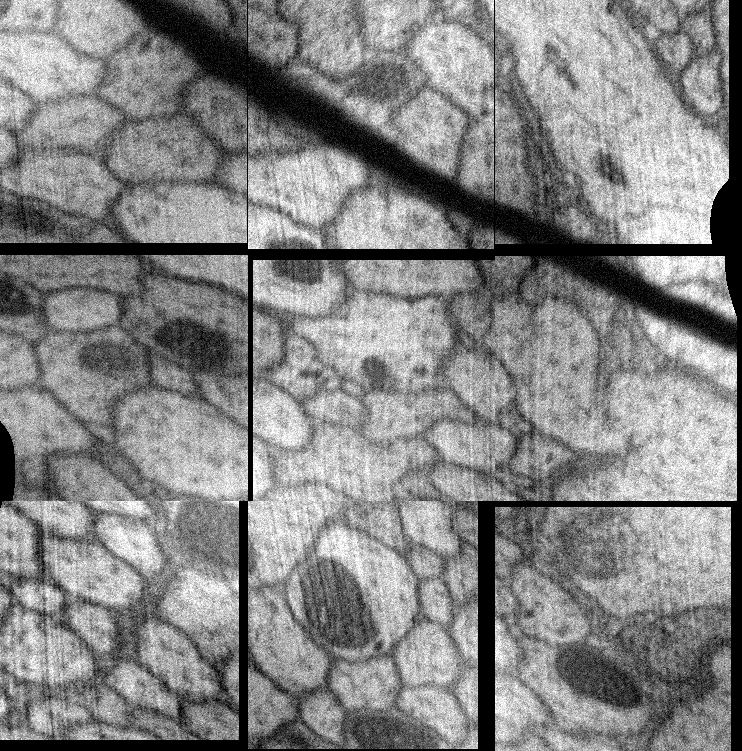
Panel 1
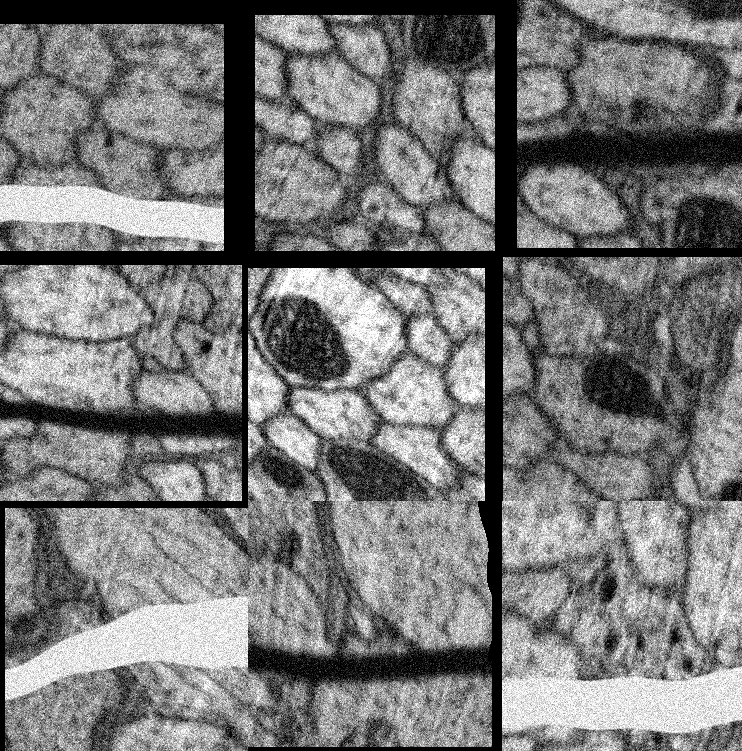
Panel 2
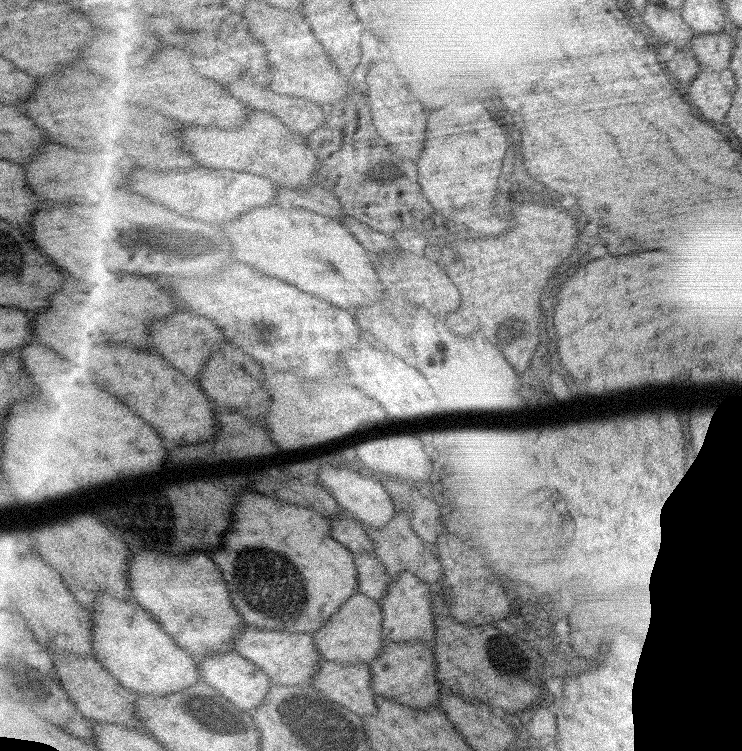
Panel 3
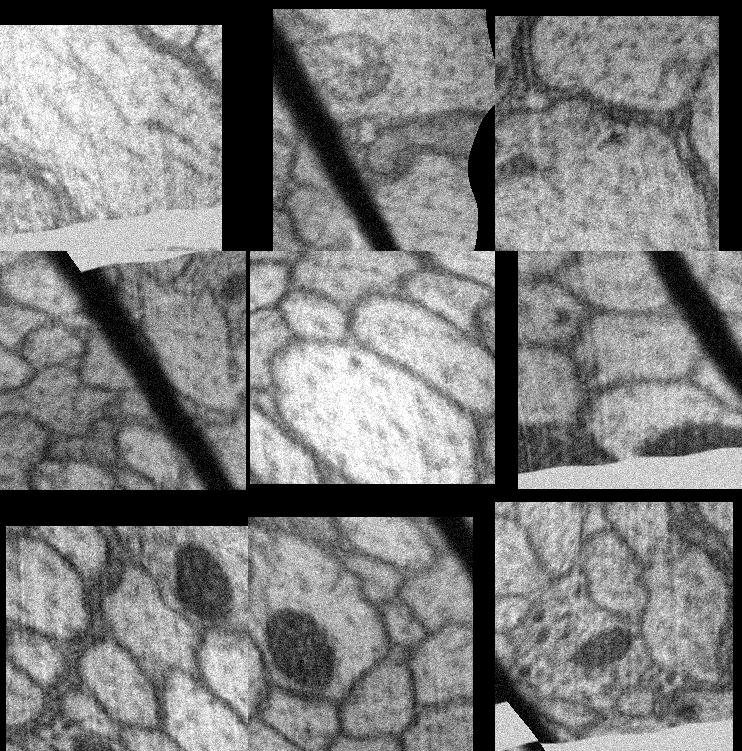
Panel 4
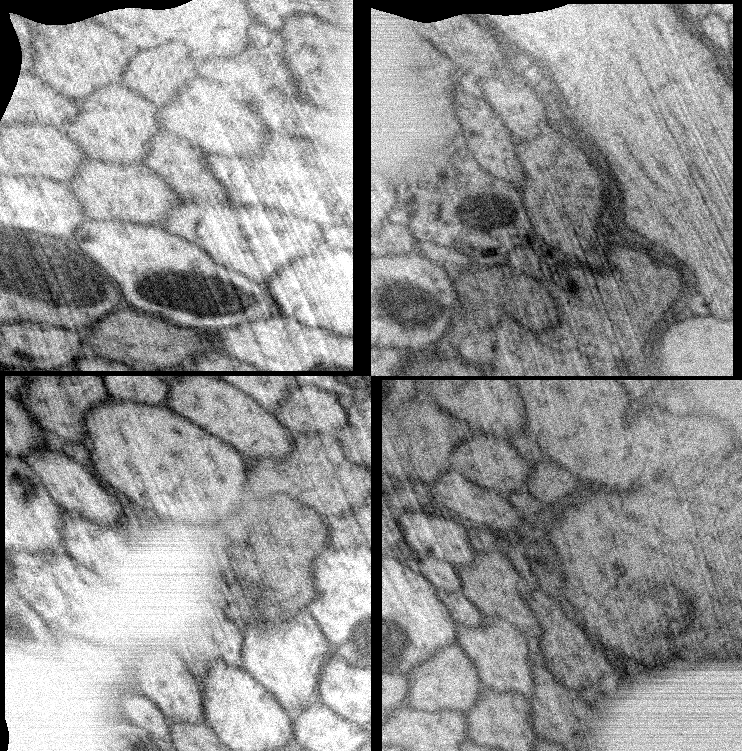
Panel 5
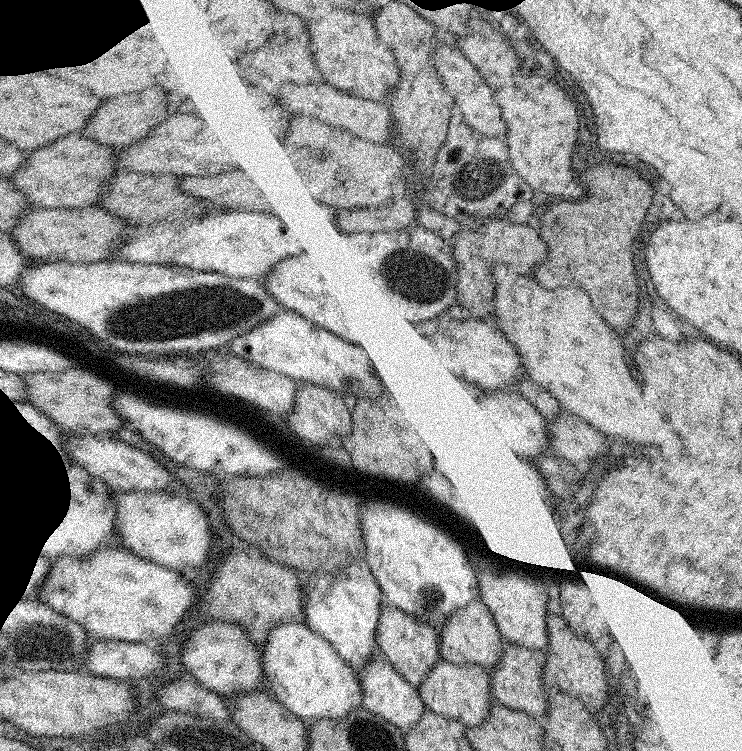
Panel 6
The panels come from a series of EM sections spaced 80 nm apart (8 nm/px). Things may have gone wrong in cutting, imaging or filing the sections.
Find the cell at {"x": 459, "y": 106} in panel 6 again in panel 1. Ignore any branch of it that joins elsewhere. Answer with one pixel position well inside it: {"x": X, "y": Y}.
{"x": 433, "y": 135}

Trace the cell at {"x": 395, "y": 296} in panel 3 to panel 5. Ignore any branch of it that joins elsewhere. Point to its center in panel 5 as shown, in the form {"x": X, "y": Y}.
{"x": 487, "y": 291}

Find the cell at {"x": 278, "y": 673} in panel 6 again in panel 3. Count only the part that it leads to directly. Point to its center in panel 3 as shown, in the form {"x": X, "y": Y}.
{"x": 131, "y": 645}

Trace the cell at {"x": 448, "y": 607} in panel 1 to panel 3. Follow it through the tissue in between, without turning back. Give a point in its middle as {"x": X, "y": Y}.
{"x": 373, "y": 579}

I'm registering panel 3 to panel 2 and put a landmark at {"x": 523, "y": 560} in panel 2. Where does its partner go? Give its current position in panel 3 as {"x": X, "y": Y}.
{"x": 300, "y": 94}

